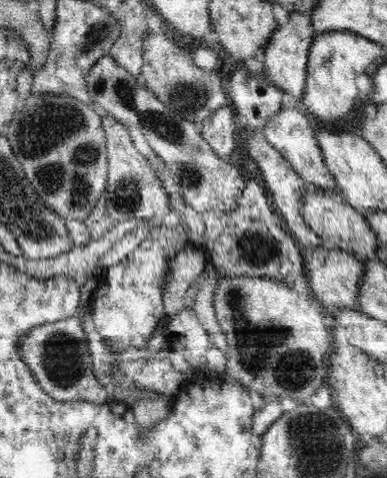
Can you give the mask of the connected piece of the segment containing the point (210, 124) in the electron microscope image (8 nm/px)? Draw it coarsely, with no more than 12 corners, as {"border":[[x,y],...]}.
{"border":[[228,105],[199,126],[223,161],[236,149],[236,111]]}

